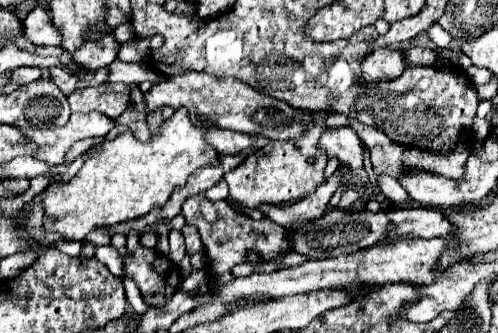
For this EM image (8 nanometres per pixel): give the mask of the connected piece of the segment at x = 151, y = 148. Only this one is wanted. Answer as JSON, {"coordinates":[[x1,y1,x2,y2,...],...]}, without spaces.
{"coordinates":[[178,108,168,120,164,120,156,134,148,142,140,142,130,130,116,136,114,140,106,140,104,152,94,154,84,160,82,168,68,182,54,182,32,202,44,202,44,232,60,232,66,240,84,240,84,236,102,226,114,226,138,216,148,214,154,206,166,204,172,192,178,186,186,184,186,178,198,170,200,166,216,166,220,164,218,152,206,142,206,132,216,128,216,124,208,118,198,118,200,124,194,124,186,112,186,108]]}

